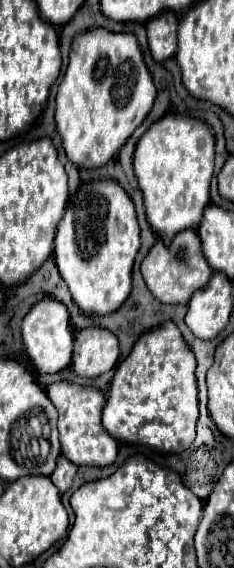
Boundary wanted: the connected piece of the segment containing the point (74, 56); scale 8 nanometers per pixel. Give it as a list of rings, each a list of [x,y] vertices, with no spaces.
[[[89,29],[75,35],[69,67],[57,91],[55,121],[63,149],[77,167],[97,169],[113,159],[145,121],[155,101],[155,85],[131,33]]]

